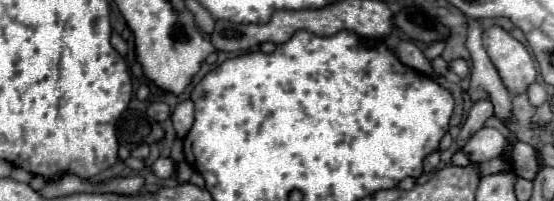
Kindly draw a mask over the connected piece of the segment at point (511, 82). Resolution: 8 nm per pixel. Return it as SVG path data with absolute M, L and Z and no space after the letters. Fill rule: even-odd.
M497 24L485 28L483 46L509 92L525 92L527 86L535 82L537 70L533 58L507 30Z

